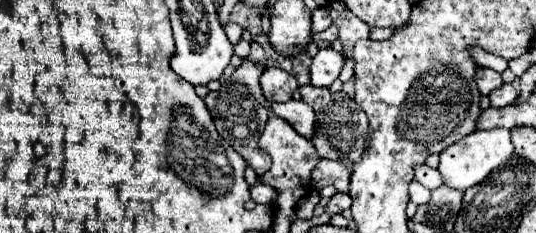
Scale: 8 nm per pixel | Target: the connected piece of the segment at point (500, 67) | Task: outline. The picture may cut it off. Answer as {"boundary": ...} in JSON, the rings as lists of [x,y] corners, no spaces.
{"boundary":[[[470,48],[470,52],[472,52],[474,60],[476,60],[480,66],[484,66],[484,68],[492,68],[492,70],[496,70],[496,72],[500,72],[500,74],[508,68],[508,62],[506,62],[504,58],[496,56],[496,54],[490,54],[490,52],[484,52],[482,48]]]}

